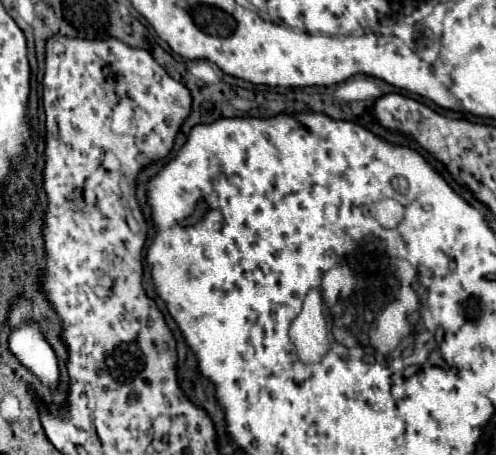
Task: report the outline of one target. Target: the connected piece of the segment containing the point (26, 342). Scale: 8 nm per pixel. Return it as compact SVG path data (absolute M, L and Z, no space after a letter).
M21 325L9 333L9 349L21 365L35 373L45 385L55 387L59 381L59 365L55 351L45 341L37 325Z

